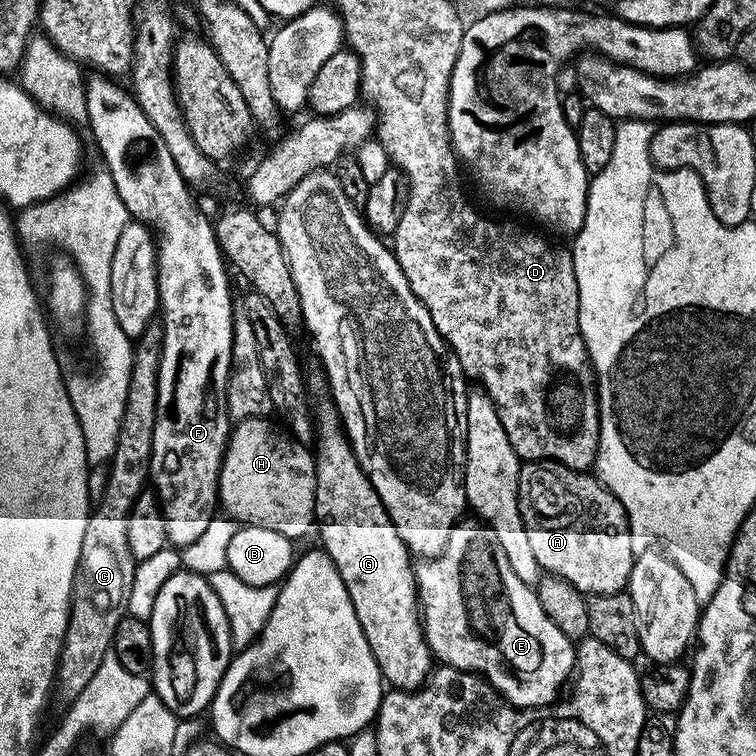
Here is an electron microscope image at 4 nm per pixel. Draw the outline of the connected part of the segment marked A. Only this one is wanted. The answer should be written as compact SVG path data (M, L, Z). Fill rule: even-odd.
M528 462L520 470L520 513L526 526L534 558L547 575L566 578L585 597L623 592L632 573L634 549L632 531L628 529L628 512L609 488L595 475L575 472L555 462Z

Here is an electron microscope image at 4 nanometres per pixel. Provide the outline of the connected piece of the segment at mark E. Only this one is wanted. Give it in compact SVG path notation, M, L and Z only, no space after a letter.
M461 519L460 523L454 526L454 530L450 532L450 542L446 542L446 550L442 550L440 556L435 556L433 560L421 559L415 565L416 593L420 595L424 641L428 644L428 649L432 651L433 657L441 665L467 672L476 672L483 676L515 708L544 708L548 704L555 704L561 695L560 687L563 684L565 687L573 675L576 666L576 644L570 638L566 638L566 634L562 634L562 630L558 630L558 626L554 626L554 622L550 622L550 618L546 618L546 610L542 610L542 602L538 602L535 587L522 582L522 578L518 578L518 574L514 574L509 560L506 559L506 553L502 550L501 544L498 543L498 537L495 536L494 530L490 530L488 525L479 519L468 519Z

